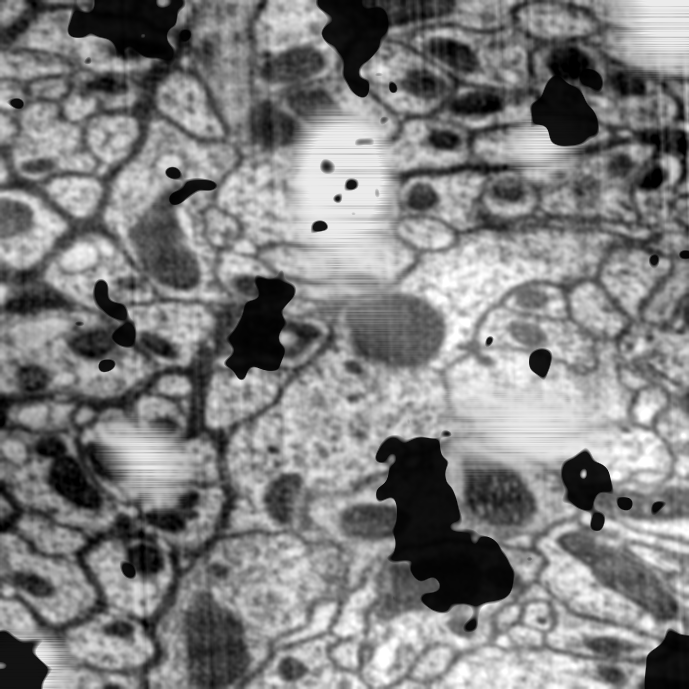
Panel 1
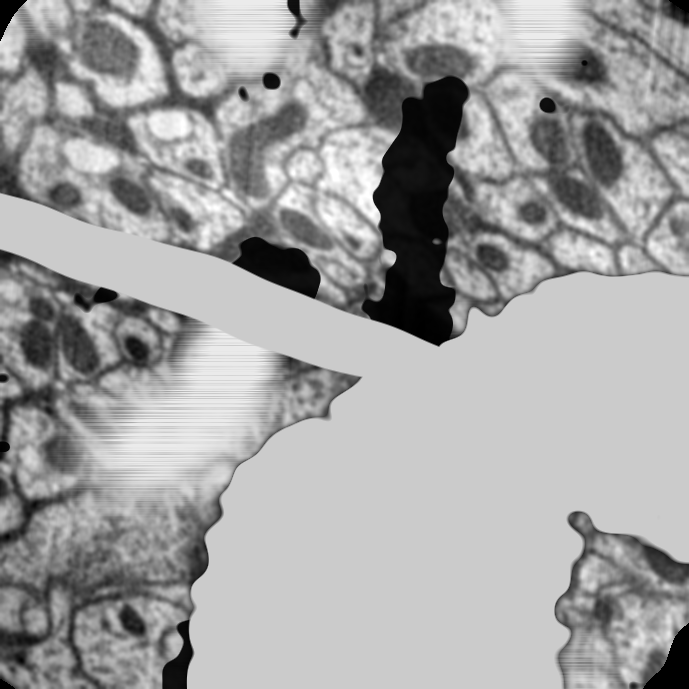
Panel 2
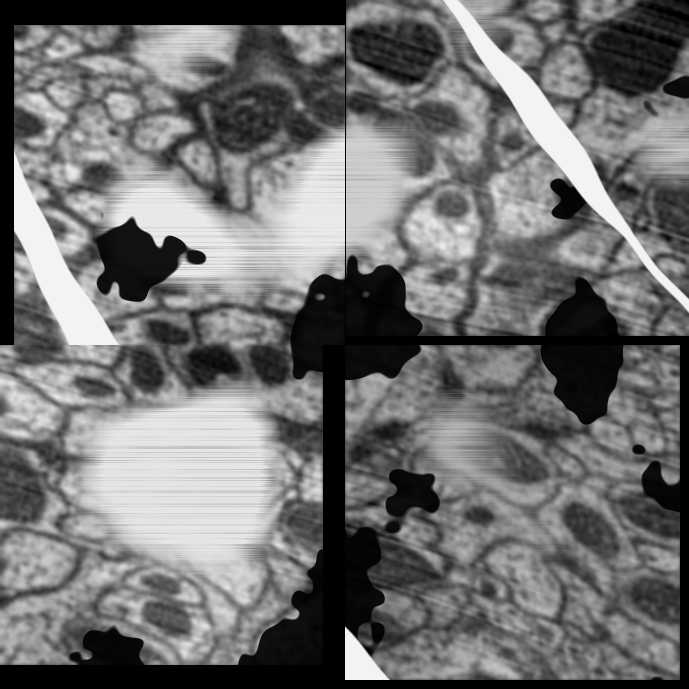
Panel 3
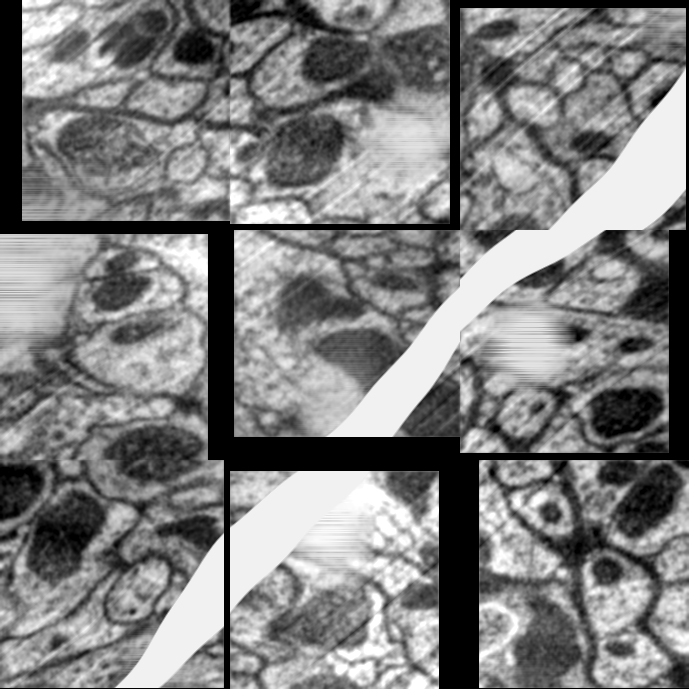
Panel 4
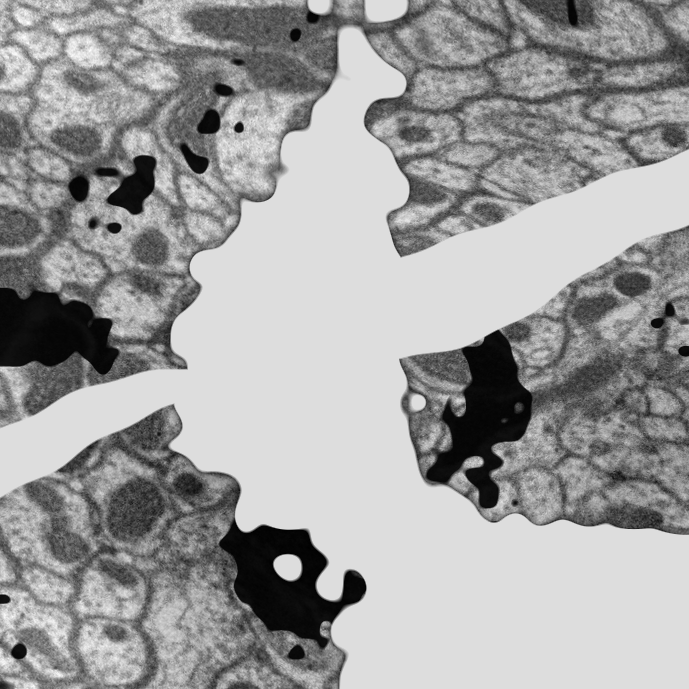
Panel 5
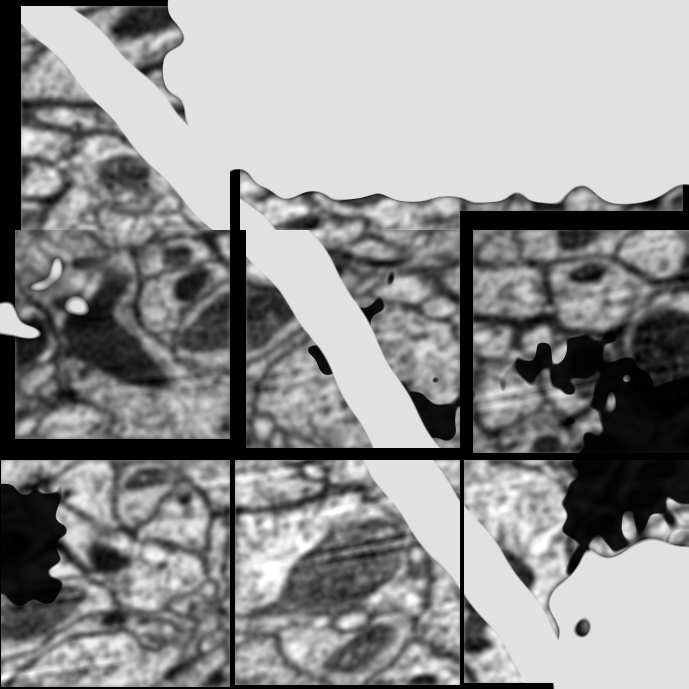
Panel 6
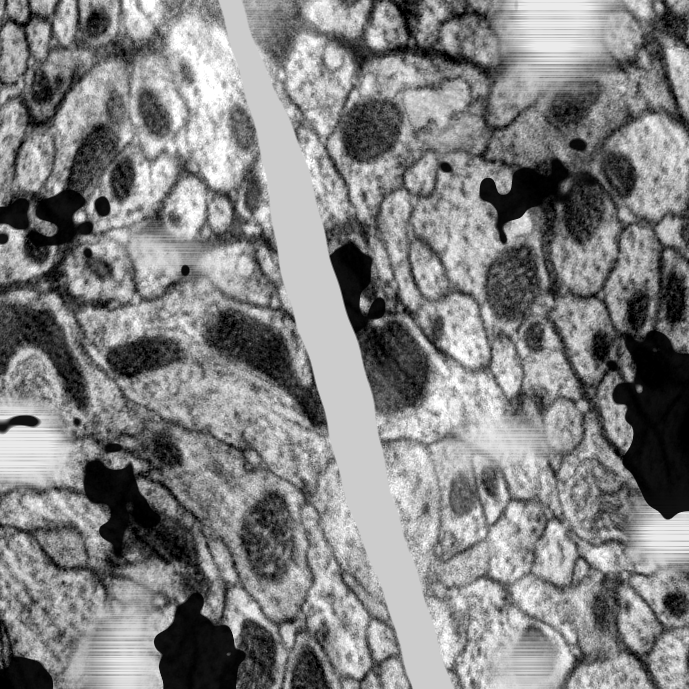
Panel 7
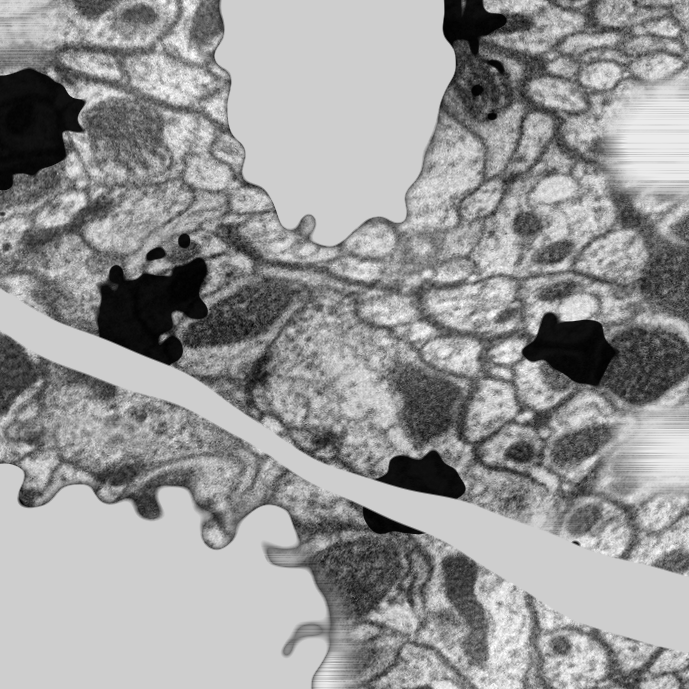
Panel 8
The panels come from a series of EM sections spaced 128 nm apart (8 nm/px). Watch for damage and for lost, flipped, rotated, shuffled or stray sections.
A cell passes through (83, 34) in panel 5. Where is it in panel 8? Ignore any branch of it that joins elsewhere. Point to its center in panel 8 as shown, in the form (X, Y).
(600, 76)

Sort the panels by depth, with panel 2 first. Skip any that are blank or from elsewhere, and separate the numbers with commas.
2, 1, 7, 4, 3, 8, 6, 5

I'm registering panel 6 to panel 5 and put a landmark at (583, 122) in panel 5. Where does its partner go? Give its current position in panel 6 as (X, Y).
(104, 160)

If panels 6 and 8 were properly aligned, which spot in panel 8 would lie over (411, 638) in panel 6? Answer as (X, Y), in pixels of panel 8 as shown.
(421, 645)

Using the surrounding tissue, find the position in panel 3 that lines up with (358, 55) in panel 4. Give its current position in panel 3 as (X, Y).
(314, 108)

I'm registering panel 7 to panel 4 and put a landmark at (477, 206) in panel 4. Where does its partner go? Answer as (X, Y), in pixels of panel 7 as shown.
(418, 144)

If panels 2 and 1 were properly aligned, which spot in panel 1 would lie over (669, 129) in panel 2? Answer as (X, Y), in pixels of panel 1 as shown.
(512, 10)

